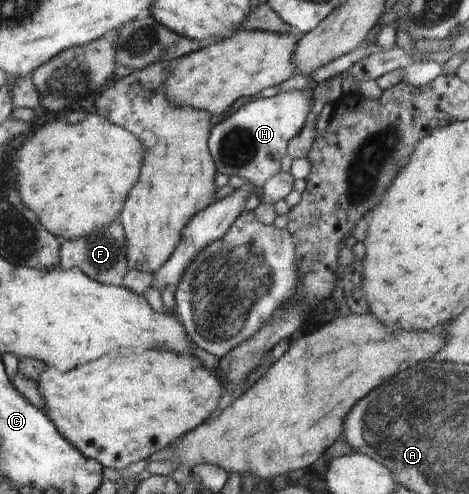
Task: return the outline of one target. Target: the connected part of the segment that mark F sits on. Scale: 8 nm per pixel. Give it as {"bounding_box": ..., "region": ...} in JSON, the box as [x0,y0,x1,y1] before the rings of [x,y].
{"bounding_box":[60,219,127,285],"region":[[[120,219],[104,226],[96,233],[88,234],[87,237],[66,240],[60,246],[61,267],[80,268],[88,277],[101,284],[123,285],[123,279],[127,275],[127,238]]]}

